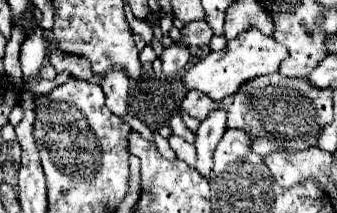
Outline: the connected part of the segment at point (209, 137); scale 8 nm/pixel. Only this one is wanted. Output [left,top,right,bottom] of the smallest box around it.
[195,111,227,179]

